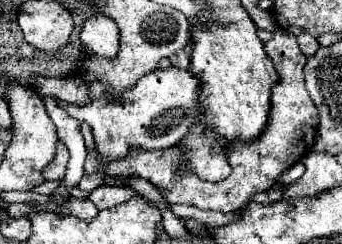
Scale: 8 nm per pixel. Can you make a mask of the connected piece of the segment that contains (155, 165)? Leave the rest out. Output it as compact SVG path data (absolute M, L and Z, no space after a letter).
M277 30L275 38L265 44L267 54L271 56L277 74L281 76L279 84L273 88L271 96L271 116L265 132L249 144L239 144L231 150L229 164L233 168L231 176L225 178L223 182L203 182L199 176L193 172L185 170L185 154L179 148L167 148L167 150L153 150L153 152L131 152L125 160L119 160L115 164L107 166L109 176L139 176L155 186L167 190L165 196L169 204L189 204L197 206L201 210L219 210L225 214L237 212L249 204L249 200L275 186L277 178L283 174L283 170L291 168L295 162L299 162L305 154L309 154L315 134L317 134L317 124L319 124L319 114L315 104L311 102L305 84L303 84L303 66L305 66L305 54L299 50L297 40L291 32Z

